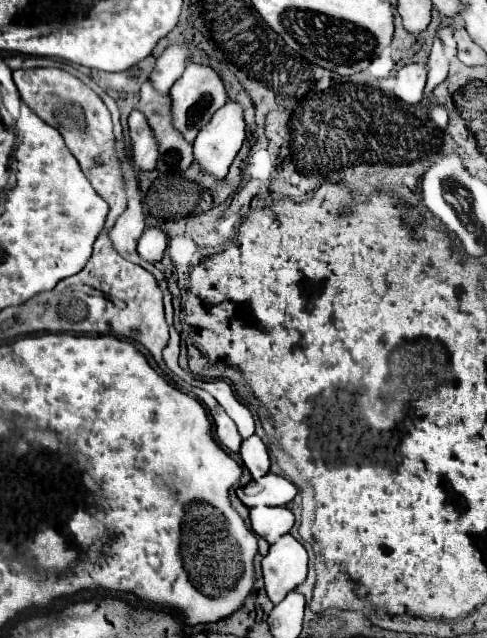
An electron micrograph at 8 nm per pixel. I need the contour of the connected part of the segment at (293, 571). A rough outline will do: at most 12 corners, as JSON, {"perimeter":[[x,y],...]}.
{"perimeter":[[283,535],[261,561],[265,591],[285,599],[307,577],[307,551]]}

